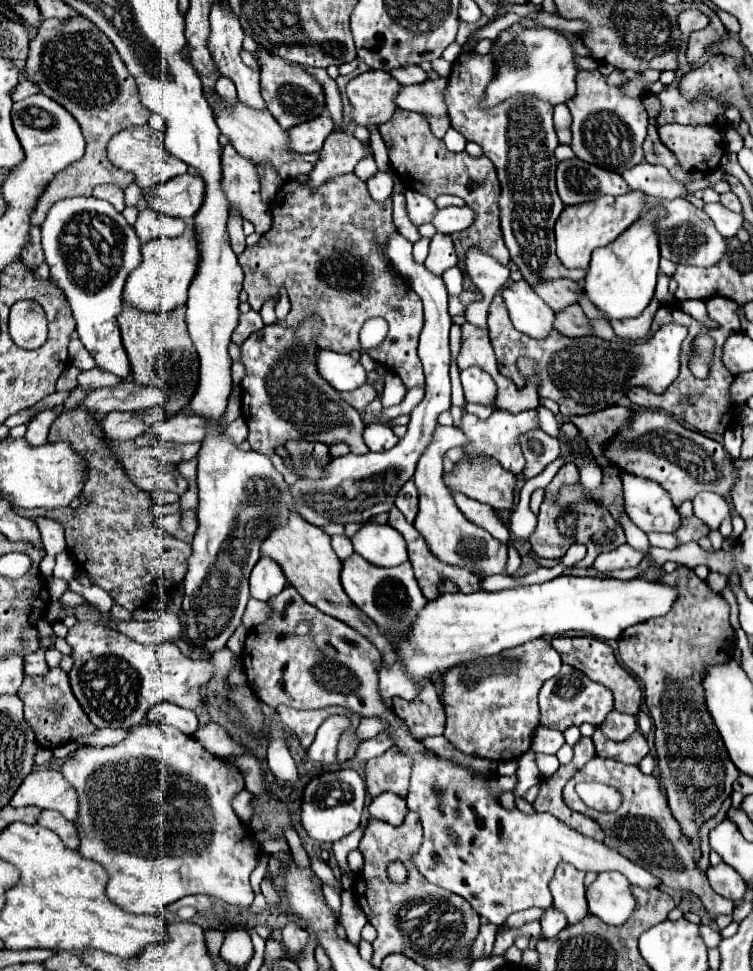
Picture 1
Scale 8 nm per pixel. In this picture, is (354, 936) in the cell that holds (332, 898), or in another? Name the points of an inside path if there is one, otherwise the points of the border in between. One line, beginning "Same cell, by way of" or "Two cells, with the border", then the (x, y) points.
Two cells, with the border (339, 923), (339, 916), (342, 907), (341, 894)

